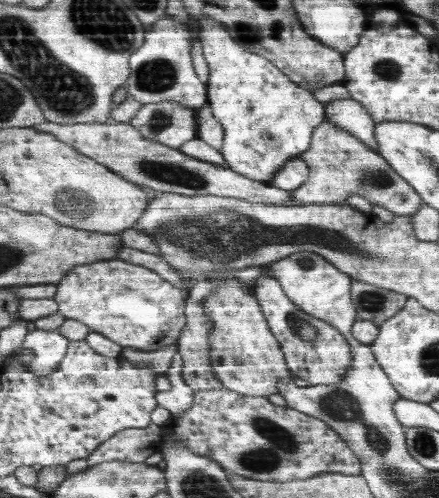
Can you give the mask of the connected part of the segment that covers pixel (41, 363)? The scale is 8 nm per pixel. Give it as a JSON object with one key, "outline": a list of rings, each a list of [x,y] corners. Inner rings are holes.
{"outline":[[[35,329],[27,334],[22,349],[24,348],[33,351],[35,355],[29,364],[25,364],[27,370],[45,378],[52,374],[62,363],[62,359],[66,357],[69,339],[57,329],[53,331]]]}

